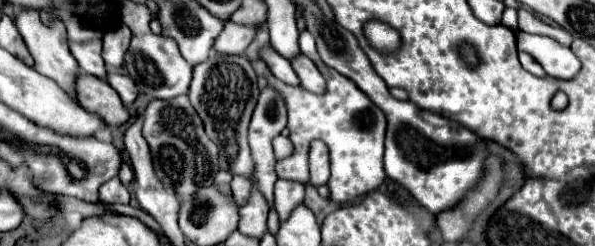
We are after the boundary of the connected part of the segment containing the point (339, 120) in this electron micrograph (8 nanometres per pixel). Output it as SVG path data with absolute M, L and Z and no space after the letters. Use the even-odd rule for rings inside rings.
M304 31L304 33L300 33L300 51L306 55L306 57L310 57L312 61L316 64L316 67L320 69L320 73L323 74L324 79L326 79L326 93L324 95L312 95L311 92L307 92L307 90L302 90L302 86L298 85L296 87L290 85L282 85L282 81L278 81L276 77L272 77L270 73L268 73L268 69L262 65L262 61L252 61L254 63L254 71L258 73L258 75L264 75L266 79L268 79L268 83L270 85L274 85L274 89L280 89L282 91L282 95L284 95L284 99L286 99L286 107L288 107L288 129L290 129L290 141L294 143L294 155L290 155L290 157L286 157L286 159L282 159L282 161L278 161L276 163L276 173L278 173L278 177L282 177L282 179L292 179L292 181L298 181L298 183L306 183L308 181L308 151L310 151L310 183L314 185L314 187L318 187L318 185L326 185L328 183L328 187L330 187L330 199L332 201L338 201L338 203L342 203L342 201L350 201L350 199L354 199L356 195L364 195L364 193L370 193L372 189L376 189L384 179L386 179L386 173L384 173L384 163L382 163L382 157L384 157L384 135L386 135L386 115L382 113L382 109L380 107L376 107L370 99L368 99L368 95L366 93L362 93L348 77L344 77L344 75L338 75L338 71L334 71L334 69L330 69L328 65L324 65L322 63L322 59L318 57L318 51L316 51L316 45L314 45L314 37L308 33L308 31ZM314 139L322 139L326 145L328 145L328 149L330 149L330 167L328 167L328 149L326 149L326 145L322 143L322 141L314 141Z

